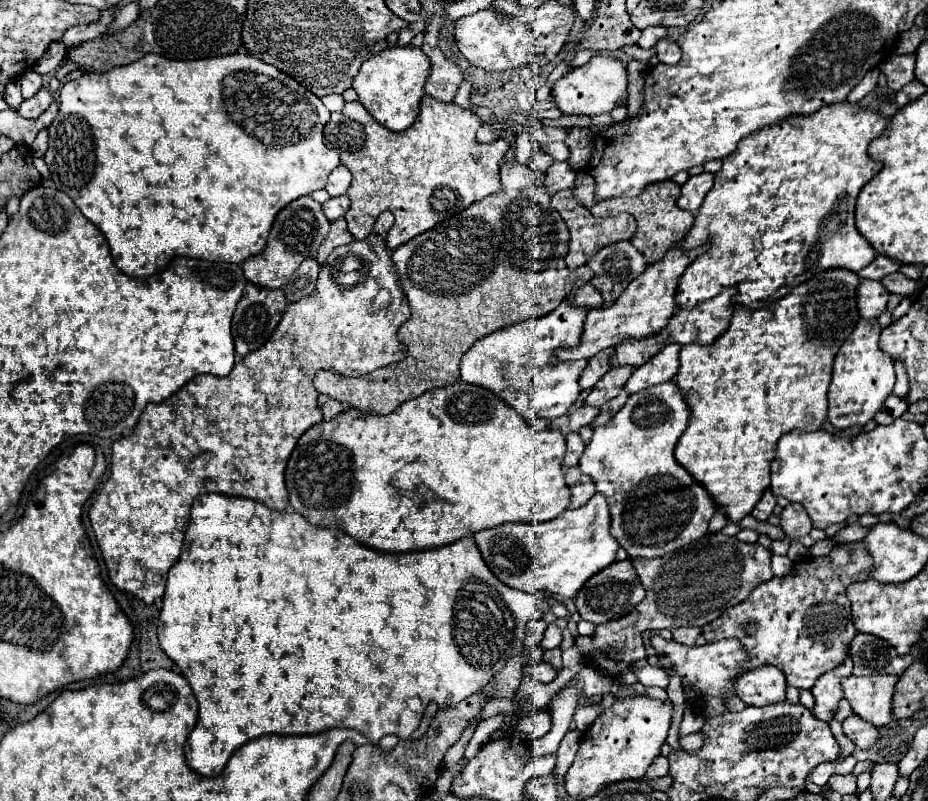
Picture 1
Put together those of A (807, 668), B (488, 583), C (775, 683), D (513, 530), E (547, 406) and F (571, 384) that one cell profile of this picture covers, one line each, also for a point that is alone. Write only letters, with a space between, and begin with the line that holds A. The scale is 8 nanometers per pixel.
A
B
C
D
E F

